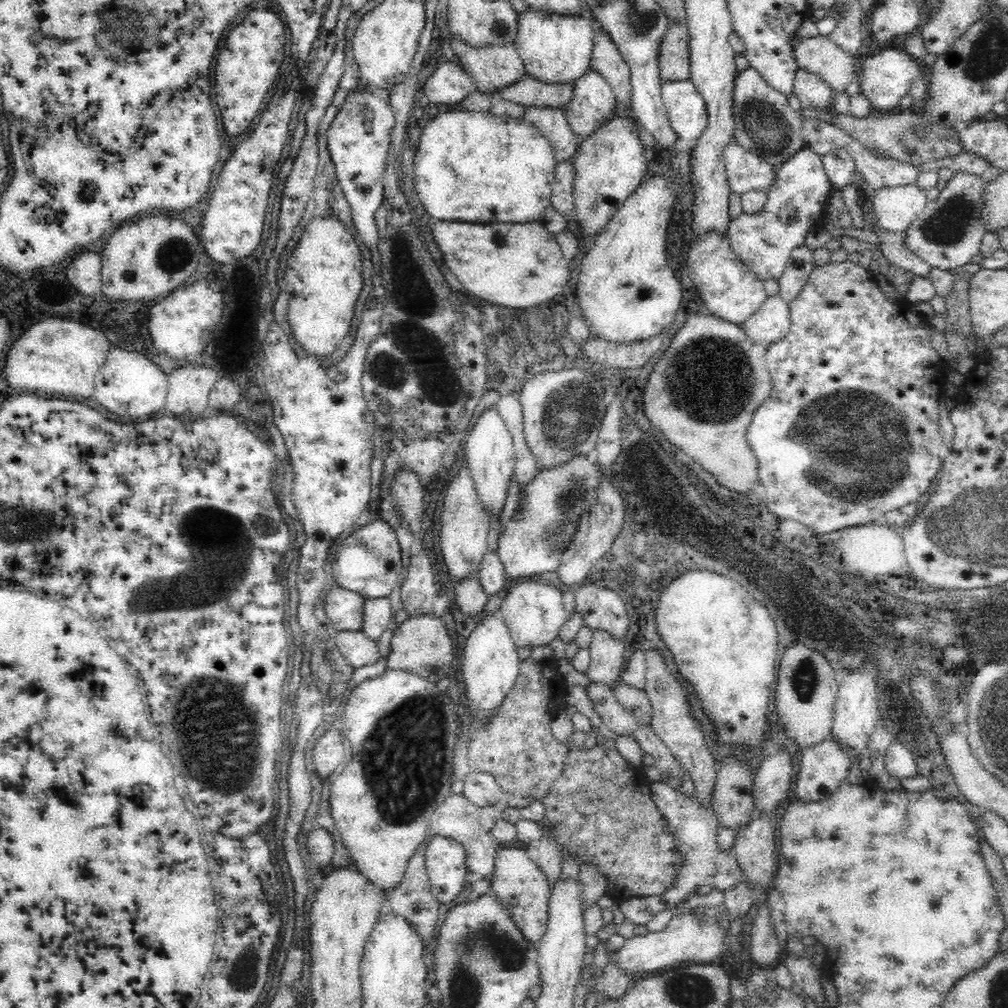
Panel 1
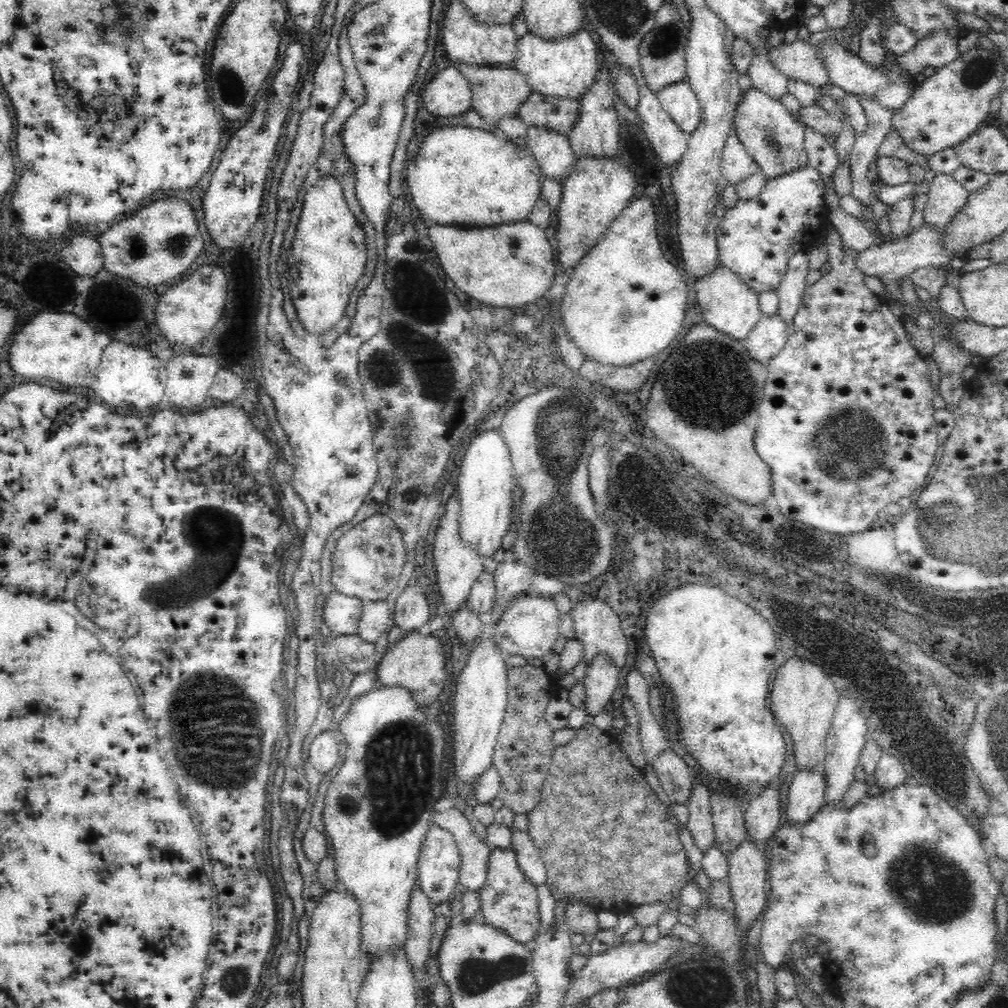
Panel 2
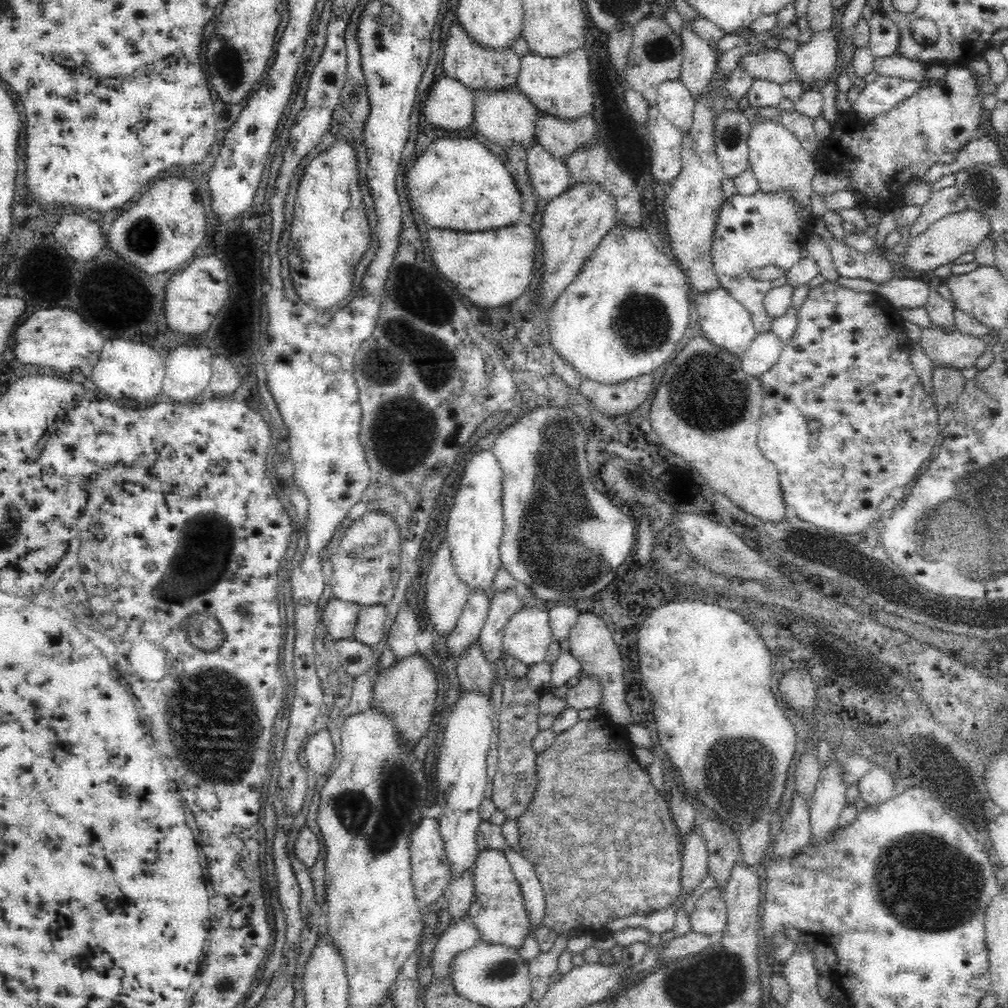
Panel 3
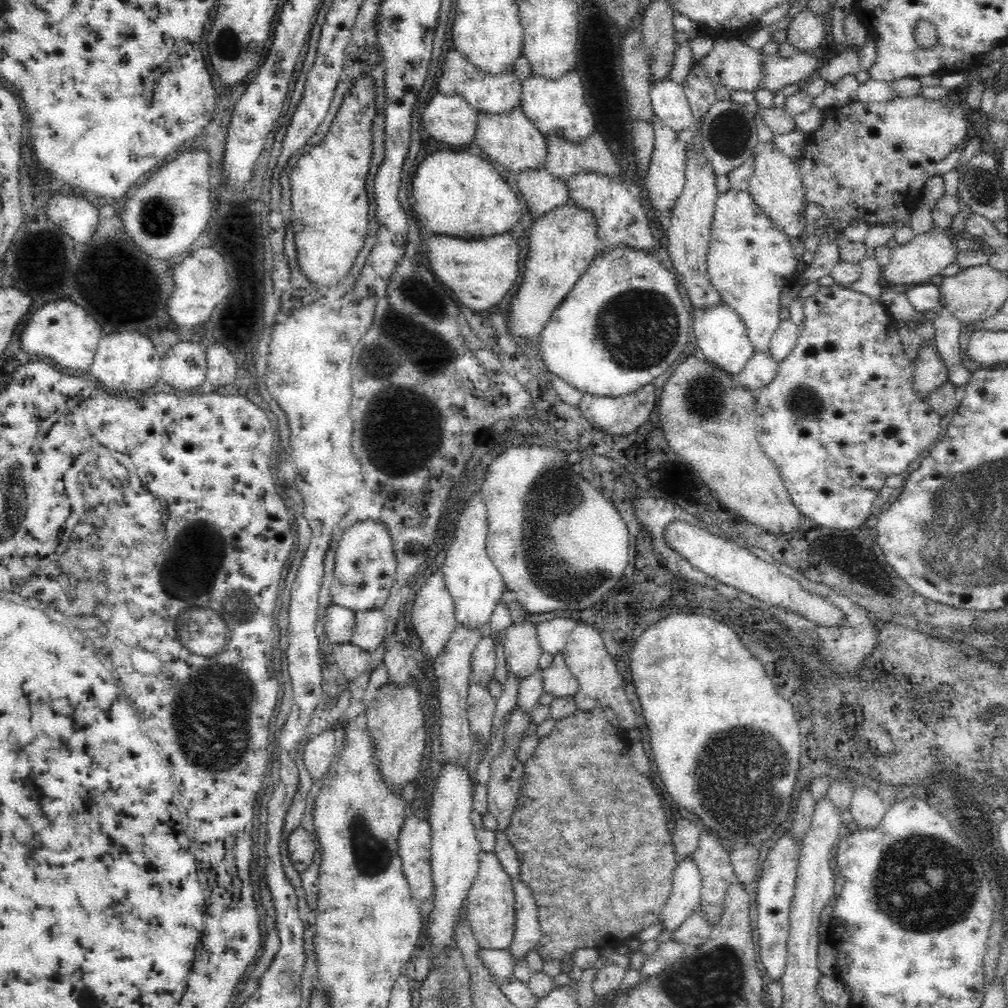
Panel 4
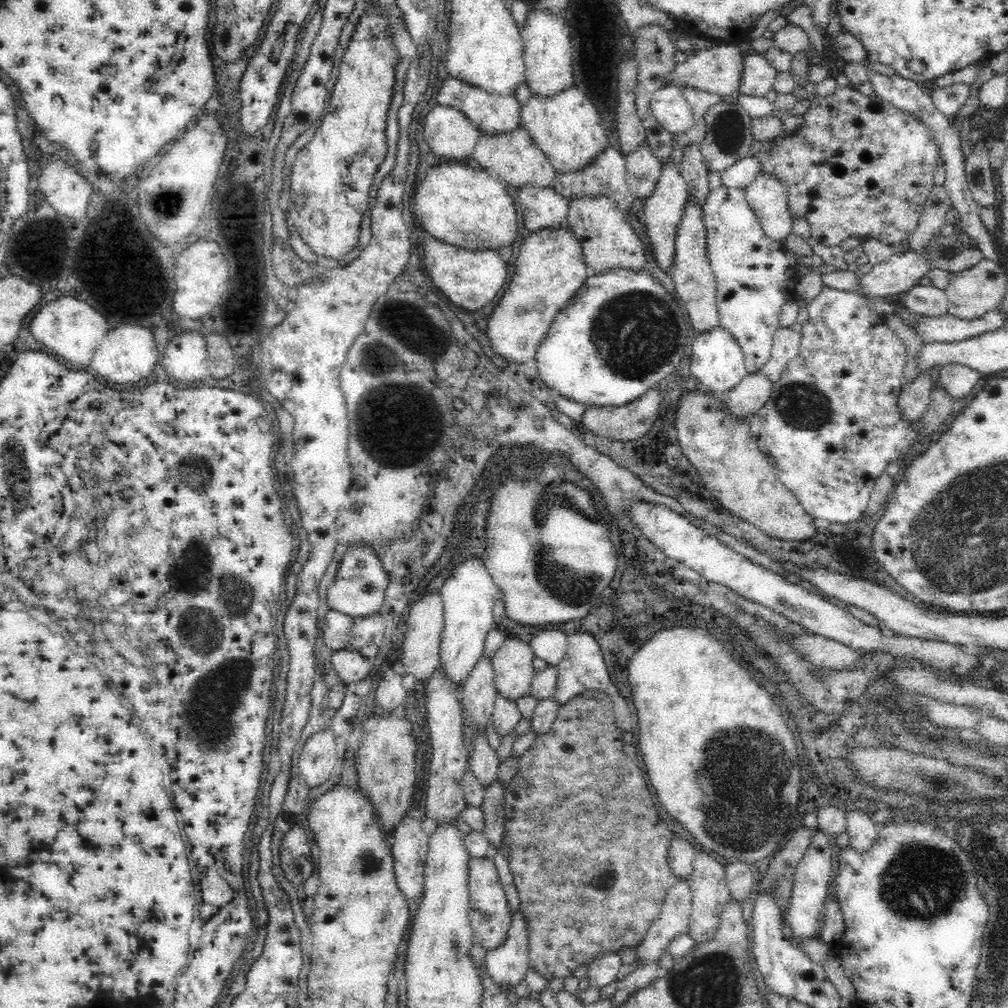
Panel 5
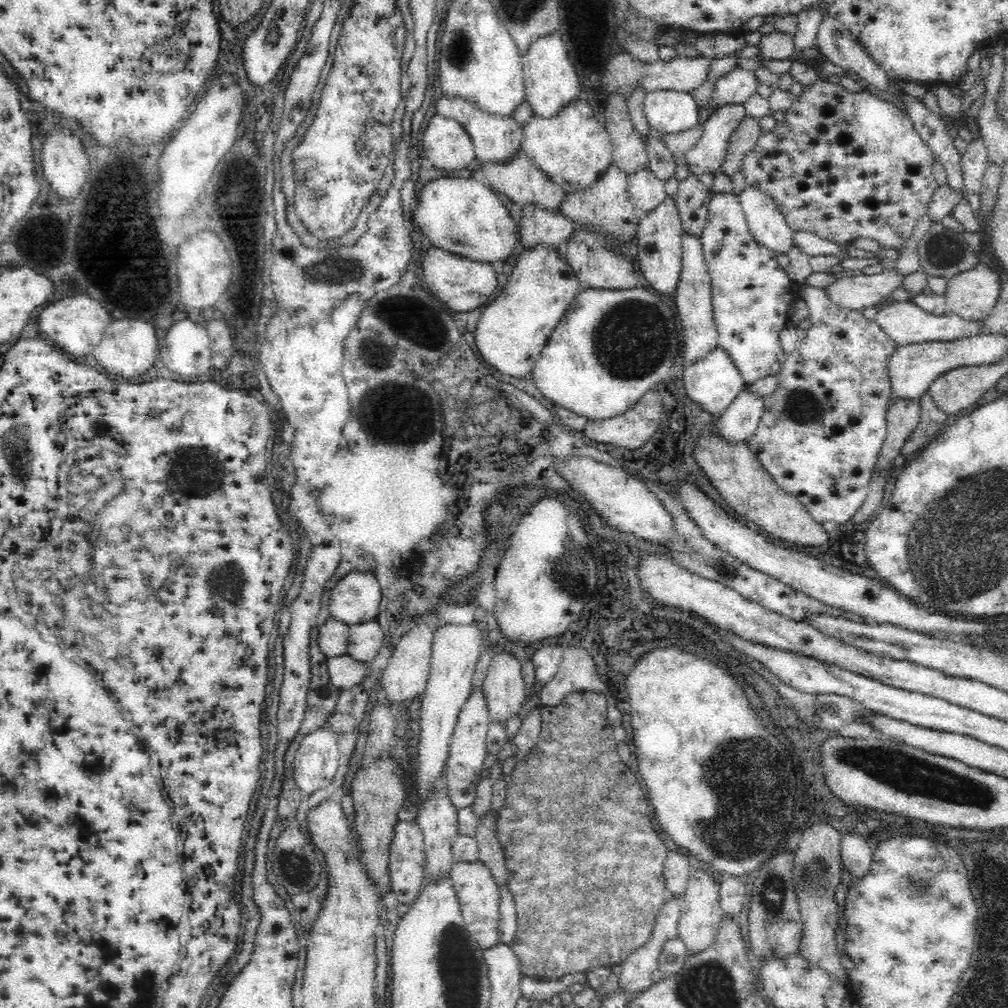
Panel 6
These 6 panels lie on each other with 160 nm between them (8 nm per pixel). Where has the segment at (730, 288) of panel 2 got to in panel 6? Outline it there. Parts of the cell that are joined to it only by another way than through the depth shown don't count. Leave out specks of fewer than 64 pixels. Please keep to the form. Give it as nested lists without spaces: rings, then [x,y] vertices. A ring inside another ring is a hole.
[[[716,344],[715,348],[706,357],[688,366],[683,372],[686,394],[694,400],[694,403],[702,404],[702,408],[712,412],[712,414],[725,412],[727,407],[739,397],[739,393],[746,385],[737,366],[719,344]]]

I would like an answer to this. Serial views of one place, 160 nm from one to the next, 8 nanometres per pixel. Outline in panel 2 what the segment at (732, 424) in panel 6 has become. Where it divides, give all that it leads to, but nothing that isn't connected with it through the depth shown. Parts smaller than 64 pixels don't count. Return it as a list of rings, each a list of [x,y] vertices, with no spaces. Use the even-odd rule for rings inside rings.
[[[762,314],[743,344],[751,355],[767,365],[787,341],[787,324],[776,314]]]

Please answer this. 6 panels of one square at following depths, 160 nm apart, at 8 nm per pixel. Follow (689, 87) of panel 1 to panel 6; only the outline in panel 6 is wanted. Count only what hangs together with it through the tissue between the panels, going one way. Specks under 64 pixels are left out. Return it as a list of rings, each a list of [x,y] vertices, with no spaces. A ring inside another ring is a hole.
[[[655,90],[646,93],[643,109],[651,128],[664,136],[695,128],[699,124],[699,108],[690,92]]]

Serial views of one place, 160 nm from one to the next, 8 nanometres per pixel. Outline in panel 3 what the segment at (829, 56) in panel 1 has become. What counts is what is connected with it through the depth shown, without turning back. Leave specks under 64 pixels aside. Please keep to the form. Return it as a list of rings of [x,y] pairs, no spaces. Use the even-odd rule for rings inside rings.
[[[762,48],[756,54],[748,53],[738,62],[752,78],[763,78],[779,85],[785,82],[798,81],[797,74],[791,65],[791,57],[778,48]]]

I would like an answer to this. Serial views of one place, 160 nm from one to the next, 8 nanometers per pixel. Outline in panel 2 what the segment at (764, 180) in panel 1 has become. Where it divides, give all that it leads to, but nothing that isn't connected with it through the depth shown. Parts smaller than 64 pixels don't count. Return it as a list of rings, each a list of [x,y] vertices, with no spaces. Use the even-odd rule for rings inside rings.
[[[734,127],[731,128],[731,133],[723,148],[721,171],[727,183],[733,186],[750,178],[752,173],[761,172],[759,164],[747,153],[745,146],[736,136]]]

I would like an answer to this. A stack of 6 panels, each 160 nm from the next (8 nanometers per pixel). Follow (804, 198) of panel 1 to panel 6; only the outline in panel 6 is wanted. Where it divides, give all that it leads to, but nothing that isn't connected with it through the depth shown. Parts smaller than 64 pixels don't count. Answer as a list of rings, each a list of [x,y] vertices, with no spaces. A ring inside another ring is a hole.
[[[734,192],[711,194],[707,203],[707,224],[701,233],[701,243],[705,261],[708,263],[711,278],[713,315],[719,334],[719,345],[733,360],[744,378],[746,386],[760,378],[777,376],[784,359],[784,350],[779,343],[780,330],[789,324],[788,306],[794,302],[792,279],[772,250],[758,244],[747,225],[738,195]]]

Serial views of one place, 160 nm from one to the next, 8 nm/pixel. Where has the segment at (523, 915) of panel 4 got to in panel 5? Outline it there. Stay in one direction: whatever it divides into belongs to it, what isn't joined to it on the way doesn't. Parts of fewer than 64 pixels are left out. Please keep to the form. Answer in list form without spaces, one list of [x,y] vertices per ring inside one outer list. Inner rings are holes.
[[[516,910],[512,912],[511,926],[508,937],[498,948],[487,951],[485,958],[485,967],[488,974],[500,985],[500,988],[506,990],[508,986],[516,986],[520,980],[526,976],[526,970],[529,965],[529,931],[526,929],[526,919],[521,912]]]

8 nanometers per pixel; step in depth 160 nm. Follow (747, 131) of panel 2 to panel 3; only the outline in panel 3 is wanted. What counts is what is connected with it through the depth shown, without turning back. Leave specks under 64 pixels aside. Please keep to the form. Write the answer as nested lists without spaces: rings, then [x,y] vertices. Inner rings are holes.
[[[760,118],[752,121],[748,132],[747,144],[749,148],[750,167],[755,174],[762,192],[778,192],[789,190],[803,206],[810,211],[810,196],[812,196],[812,180],[819,165],[815,155],[802,147],[799,139],[783,124],[775,119]]]

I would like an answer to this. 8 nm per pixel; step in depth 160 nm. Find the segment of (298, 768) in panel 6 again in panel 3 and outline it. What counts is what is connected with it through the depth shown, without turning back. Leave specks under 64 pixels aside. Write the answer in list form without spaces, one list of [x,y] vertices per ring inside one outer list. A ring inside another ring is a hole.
[[[312,731],[305,745],[305,753],[308,768],[312,769],[316,776],[326,775],[326,771],[334,762],[334,743],[330,731]]]

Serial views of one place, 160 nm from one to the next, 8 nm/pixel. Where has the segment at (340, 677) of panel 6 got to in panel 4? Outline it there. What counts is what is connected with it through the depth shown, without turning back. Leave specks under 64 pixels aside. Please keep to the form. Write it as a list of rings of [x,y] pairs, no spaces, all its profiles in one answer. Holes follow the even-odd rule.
[[[351,642],[334,645],[333,656],[340,670],[350,681],[372,670],[370,666],[372,664],[372,656],[370,653]]]

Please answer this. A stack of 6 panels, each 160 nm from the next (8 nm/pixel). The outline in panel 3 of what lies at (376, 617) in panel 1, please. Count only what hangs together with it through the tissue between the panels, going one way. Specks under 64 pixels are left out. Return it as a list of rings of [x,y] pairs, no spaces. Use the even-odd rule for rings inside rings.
[[[385,604],[361,606],[353,638],[366,646],[376,646],[384,638],[387,608]]]

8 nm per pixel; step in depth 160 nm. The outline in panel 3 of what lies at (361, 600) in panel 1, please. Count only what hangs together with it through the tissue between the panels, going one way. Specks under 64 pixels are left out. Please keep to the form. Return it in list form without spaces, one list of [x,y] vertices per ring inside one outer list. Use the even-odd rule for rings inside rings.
[[[335,596],[329,599],[323,610],[323,623],[335,640],[352,639],[361,605],[346,602]]]

